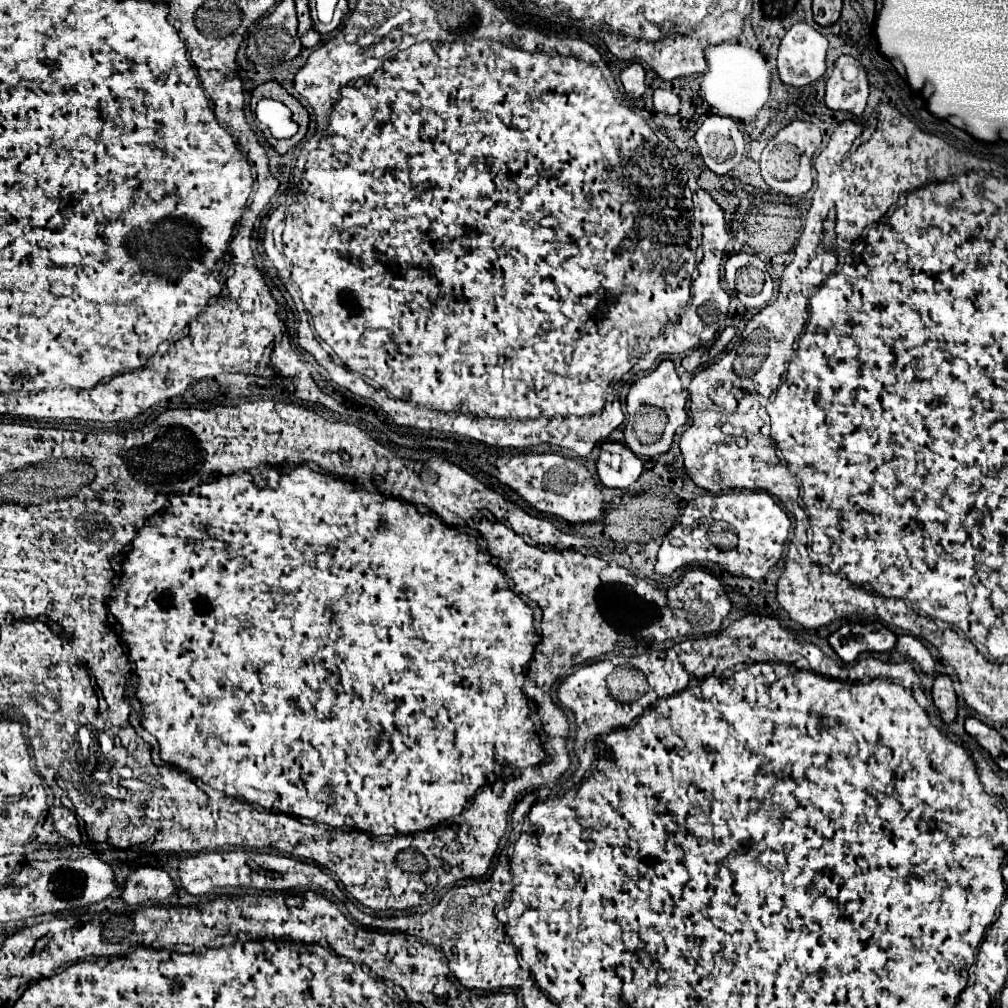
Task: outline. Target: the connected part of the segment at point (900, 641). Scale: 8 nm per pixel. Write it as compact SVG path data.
M901 634L901 636L897 638L895 650L905 650L905 654L907 654L909 658L913 658L913 660L919 662L921 670L923 670L927 676L935 676L935 660L933 660L931 652L925 648L925 644L923 644L919 638L915 638L915 636L911 636L911 634Z

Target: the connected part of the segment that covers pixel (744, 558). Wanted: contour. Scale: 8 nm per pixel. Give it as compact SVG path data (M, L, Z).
M721 492L721 494L697 496L695 500L687 502L687 506L683 508L679 524L673 526L665 534L663 544L657 552L655 572L661 576L671 576L677 568L693 564L693 562L715 562L733 576L745 576L751 580L761 580L781 560L785 540L789 534L789 526L791 526L789 516L765 492Z

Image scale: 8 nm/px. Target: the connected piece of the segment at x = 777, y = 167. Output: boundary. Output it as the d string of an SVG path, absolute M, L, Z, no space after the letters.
M795 120L787 124L783 130L779 130L769 144L765 146L761 154L761 174L769 188L783 192L787 196L799 196L809 192L813 185L811 178L811 164L813 164L813 154L821 146L821 132L815 124L805 122L805 120Z

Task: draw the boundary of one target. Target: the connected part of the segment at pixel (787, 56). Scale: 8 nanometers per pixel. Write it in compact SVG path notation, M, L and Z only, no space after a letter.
M797 22L783 36L777 56L779 76L787 86L807 86L825 74L827 38L809 26Z

